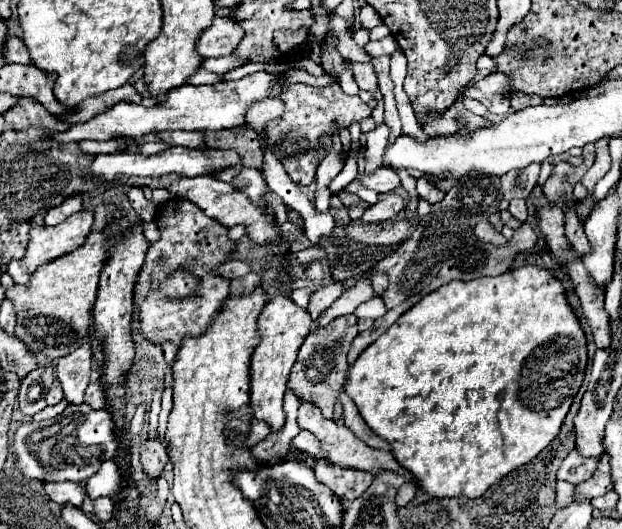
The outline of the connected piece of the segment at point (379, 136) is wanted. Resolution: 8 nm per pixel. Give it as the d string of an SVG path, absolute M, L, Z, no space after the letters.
M385 122L377 124L375 130L367 132L367 152L369 152L367 156L369 156L369 162L365 164L365 172L373 172L373 170L377 170L381 166L379 160L381 160L385 144L389 140L389 132L391 132L391 128Z

